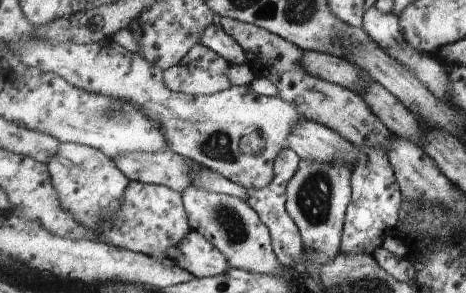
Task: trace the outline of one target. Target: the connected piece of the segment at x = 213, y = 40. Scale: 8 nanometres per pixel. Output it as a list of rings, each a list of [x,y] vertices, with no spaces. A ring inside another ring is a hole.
[[[214,21],[202,35],[202,43],[209,49],[221,54],[231,64],[241,65],[247,62],[244,49],[240,43],[225,31],[218,21]]]

